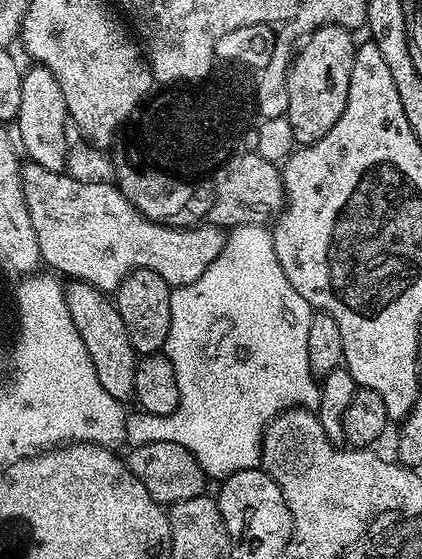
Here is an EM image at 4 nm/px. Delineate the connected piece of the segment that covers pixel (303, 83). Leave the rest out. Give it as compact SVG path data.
M325 24L305 37L306 45L299 52L297 49L293 57L286 73L286 93L290 101L285 117L299 145L314 144L324 138L324 134L340 122L340 114L344 114L356 47L356 40L350 36L353 35L338 24Z

